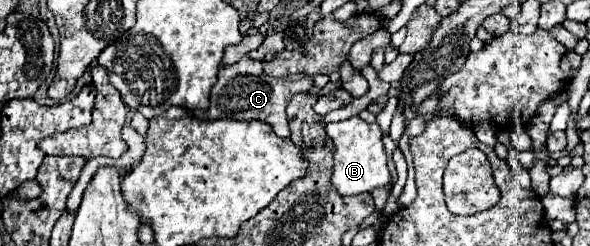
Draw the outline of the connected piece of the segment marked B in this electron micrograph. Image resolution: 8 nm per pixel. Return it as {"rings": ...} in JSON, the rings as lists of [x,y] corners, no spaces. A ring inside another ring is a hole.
{"rings":[[[352,116],[342,122],[326,124],[326,134],[334,142],[334,174],[332,186],[342,196],[354,196],[362,192],[370,192],[372,188],[390,184],[392,176],[386,164],[386,152],[382,144],[382,132],[378,124],[368,124],[360,116]]]}

